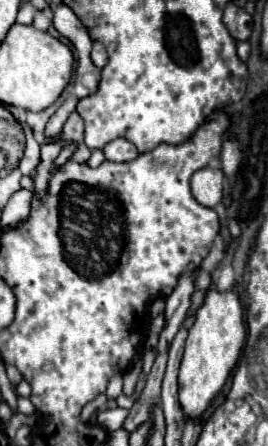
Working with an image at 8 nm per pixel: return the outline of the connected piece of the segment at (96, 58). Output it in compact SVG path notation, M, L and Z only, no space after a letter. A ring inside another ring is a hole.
M94 41L94 47L92 47L92 61L96 67L104 67L108 63L108 55L106 55L106 49L102 47L102 43Z

